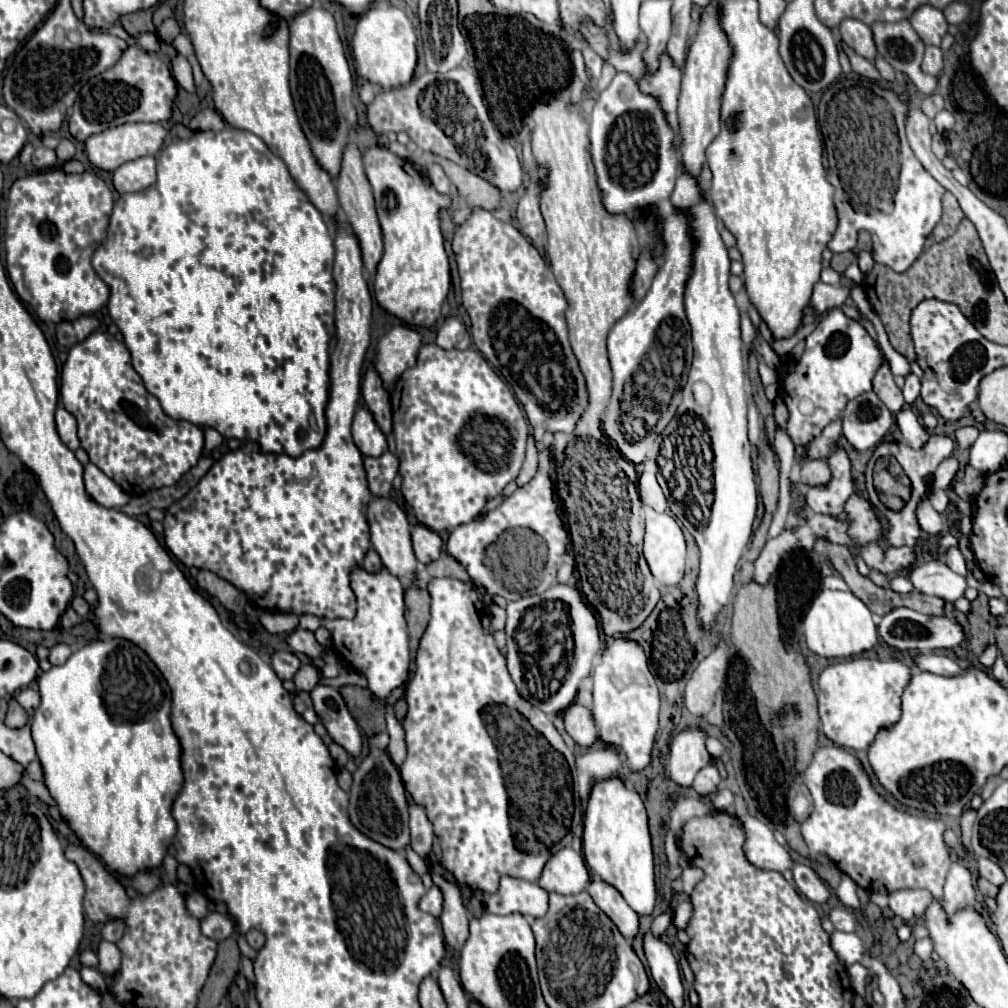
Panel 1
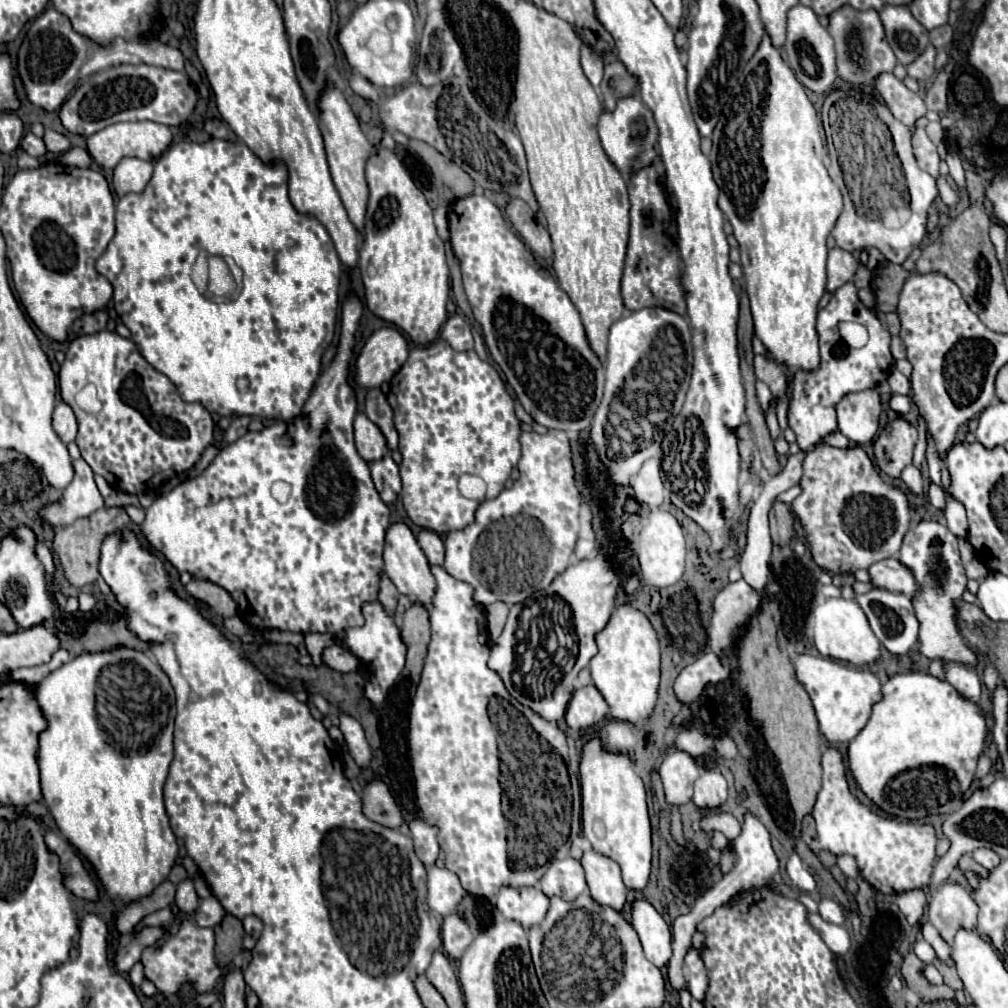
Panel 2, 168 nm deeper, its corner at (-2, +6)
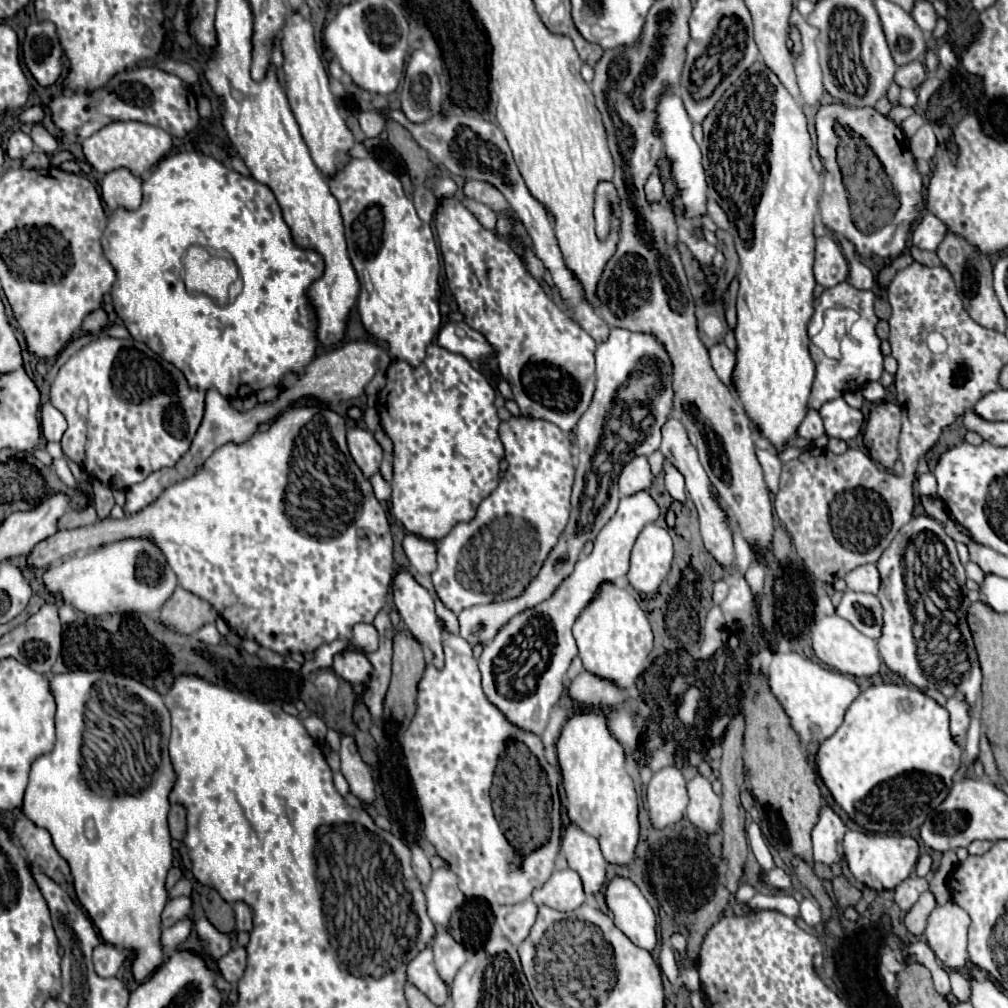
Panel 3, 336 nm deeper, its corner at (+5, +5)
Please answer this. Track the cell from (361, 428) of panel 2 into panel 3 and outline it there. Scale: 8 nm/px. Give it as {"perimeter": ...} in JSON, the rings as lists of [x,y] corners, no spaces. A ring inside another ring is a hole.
{"perimeter":[[[349,426],[347,444],[349,444],[349,452],[353,460],[357,462],[357,466],[363,470],[367,478],[379,472],[383,450],[381,450],[381,444],[375,440],[375,436],[369,430],[361,426]]]}

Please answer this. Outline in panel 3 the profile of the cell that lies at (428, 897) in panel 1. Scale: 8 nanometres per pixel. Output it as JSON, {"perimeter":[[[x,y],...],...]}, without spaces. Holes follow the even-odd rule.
{"perimeter":[[[437,868],[431,876],[431,882],[425,886],[427,896],[427,914],[433,924],[447,926],[451,914],[457,906],[463,904],[465,896],[457,886],[457,876],[449,868]]]}

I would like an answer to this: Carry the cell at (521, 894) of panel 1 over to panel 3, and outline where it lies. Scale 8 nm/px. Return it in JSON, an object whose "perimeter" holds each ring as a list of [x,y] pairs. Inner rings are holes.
{"perimeter":[[[525,900],[513,906],[501,906],[495,916],[496,925],[501,928],[505,938],[509,938],[513,944],[521,944],[531,926],[535,924],[537,906],[533,900]]]}

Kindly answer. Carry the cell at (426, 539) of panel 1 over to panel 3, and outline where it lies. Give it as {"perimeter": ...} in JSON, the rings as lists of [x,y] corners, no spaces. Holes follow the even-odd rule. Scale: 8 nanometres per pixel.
{"perimeter":[[[407,534],[403,540],[403,550],[411,562],[411,566],[419,574],[431,574],[435,570],[435,542],[425,540],[415,534]]]}

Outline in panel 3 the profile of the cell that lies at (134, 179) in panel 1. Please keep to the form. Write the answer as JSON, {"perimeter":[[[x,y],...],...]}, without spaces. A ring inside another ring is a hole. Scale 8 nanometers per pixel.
{"perimeter":[[[127,168],[111,170],[101,182],[101,198],[109,210],[119,206],[135,210],[141,206],[141,178]]]}

